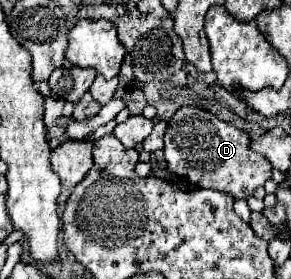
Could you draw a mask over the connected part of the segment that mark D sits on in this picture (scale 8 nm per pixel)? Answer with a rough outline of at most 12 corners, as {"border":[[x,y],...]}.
{"border":[[180,107],[164,135],[172,175],[252,197],[272,175],[244,131]]}

